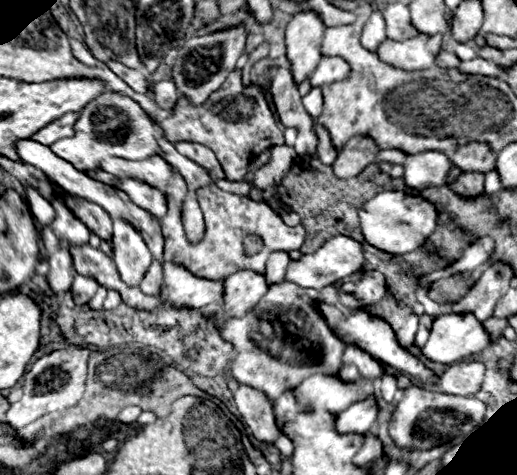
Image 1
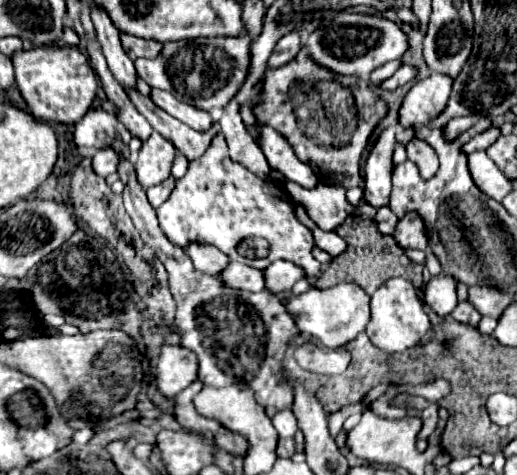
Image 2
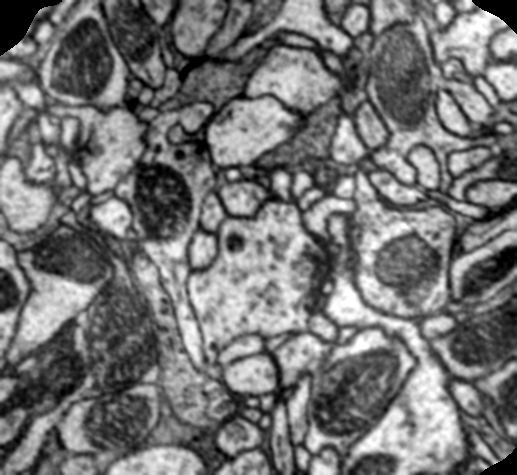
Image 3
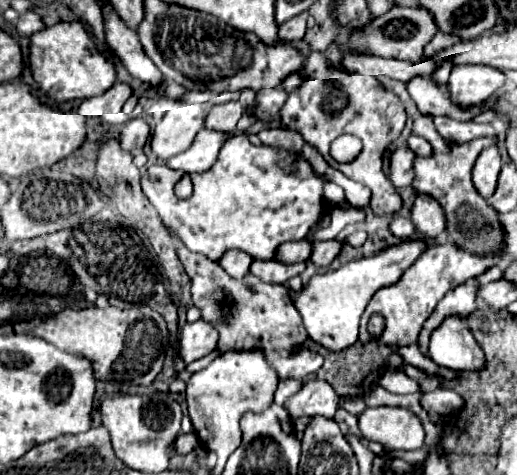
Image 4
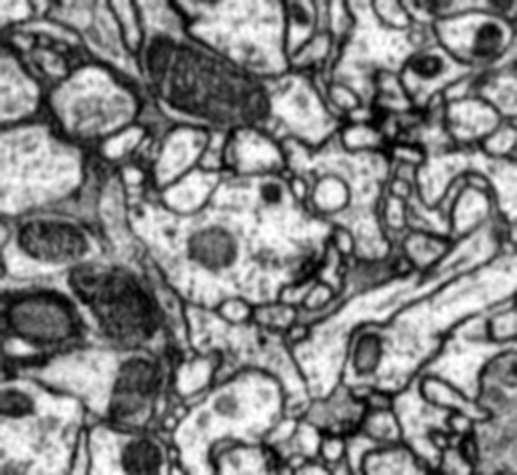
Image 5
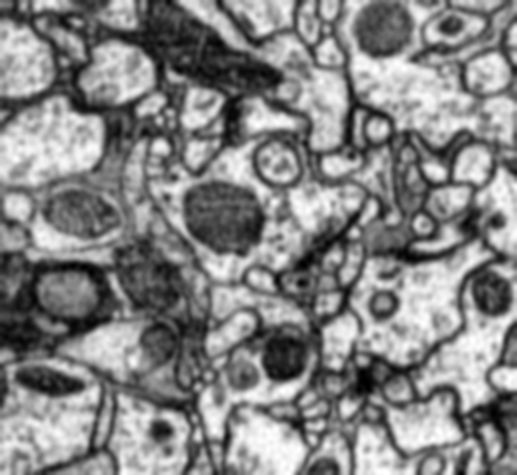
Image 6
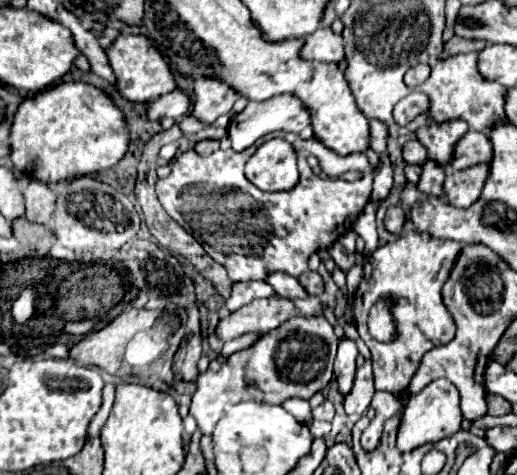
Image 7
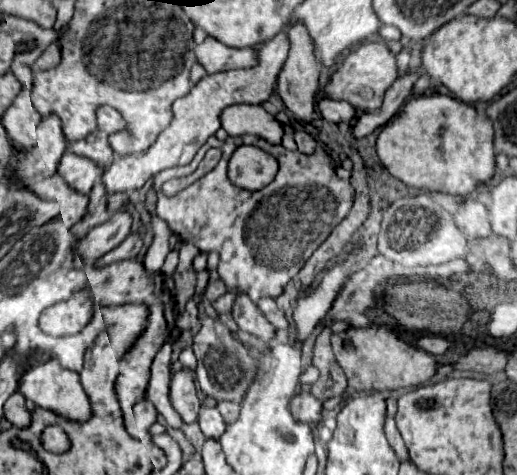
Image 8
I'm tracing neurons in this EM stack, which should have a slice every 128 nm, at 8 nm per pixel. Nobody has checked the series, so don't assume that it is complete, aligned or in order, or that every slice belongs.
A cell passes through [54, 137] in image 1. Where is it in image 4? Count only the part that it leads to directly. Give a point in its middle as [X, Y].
[126, 0]

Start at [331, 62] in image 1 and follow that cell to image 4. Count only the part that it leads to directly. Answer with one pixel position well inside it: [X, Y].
[420, 147]

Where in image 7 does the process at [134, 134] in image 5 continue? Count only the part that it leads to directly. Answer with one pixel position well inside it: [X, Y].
[175, 105]

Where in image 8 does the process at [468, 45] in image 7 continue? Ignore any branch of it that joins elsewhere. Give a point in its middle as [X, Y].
[49, 59]

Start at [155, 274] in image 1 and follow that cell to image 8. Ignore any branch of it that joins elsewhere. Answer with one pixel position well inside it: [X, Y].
[306, 144]

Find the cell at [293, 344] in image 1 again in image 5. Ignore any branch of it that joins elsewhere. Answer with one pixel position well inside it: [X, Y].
[242, 346]

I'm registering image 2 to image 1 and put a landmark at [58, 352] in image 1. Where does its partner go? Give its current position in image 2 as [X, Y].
[37, 209]

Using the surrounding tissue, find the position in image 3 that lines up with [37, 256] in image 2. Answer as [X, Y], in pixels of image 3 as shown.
[97, 403]

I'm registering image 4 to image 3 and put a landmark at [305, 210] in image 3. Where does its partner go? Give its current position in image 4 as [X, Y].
[315, 209]

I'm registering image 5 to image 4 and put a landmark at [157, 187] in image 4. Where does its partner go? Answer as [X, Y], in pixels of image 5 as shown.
[142, 230]

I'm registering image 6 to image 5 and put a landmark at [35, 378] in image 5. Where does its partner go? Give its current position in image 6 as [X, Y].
[51, 355]

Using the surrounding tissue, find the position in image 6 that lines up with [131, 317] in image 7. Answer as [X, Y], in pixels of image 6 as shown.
[128, 322]

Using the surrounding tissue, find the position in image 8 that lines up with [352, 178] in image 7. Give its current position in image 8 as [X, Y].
[176, 187]

